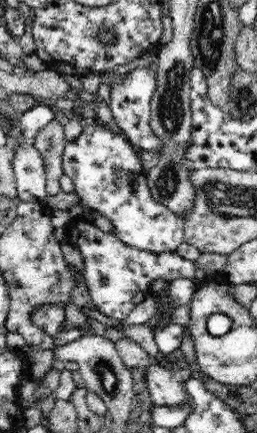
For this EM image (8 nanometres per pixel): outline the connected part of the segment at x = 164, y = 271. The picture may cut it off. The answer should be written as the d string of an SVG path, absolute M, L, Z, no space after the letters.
M71 217L69 224L65 226L67 242L82 253L84 268L81 276L88 287L94 307L113 319L125 319L138 303L151 294L151 283L155 279L164 278L170 282L183 278L197 282L207 276L206 271L197 268L194 261L179 256L176 251L158 255L141 251L121 242L115 234L101 231L87 217Z

